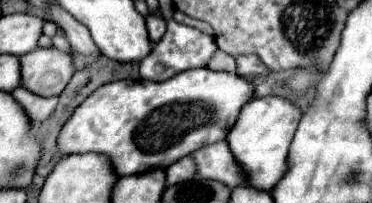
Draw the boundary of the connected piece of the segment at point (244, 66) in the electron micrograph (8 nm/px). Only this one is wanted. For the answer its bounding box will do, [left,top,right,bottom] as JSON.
[236,55,268,79]

